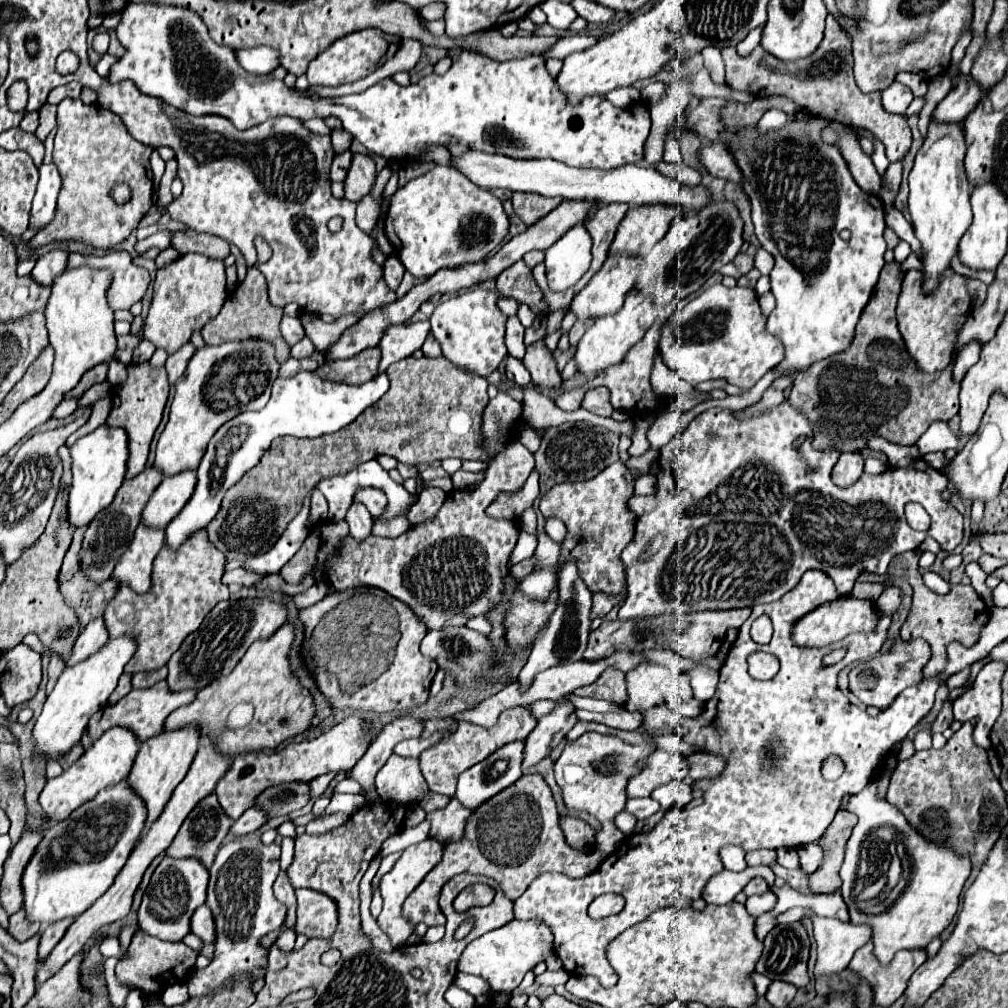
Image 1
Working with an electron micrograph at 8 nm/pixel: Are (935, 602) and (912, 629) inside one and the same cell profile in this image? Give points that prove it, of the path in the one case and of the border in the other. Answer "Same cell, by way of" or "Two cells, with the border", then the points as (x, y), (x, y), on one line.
Same cell, by way of (923, 616)

